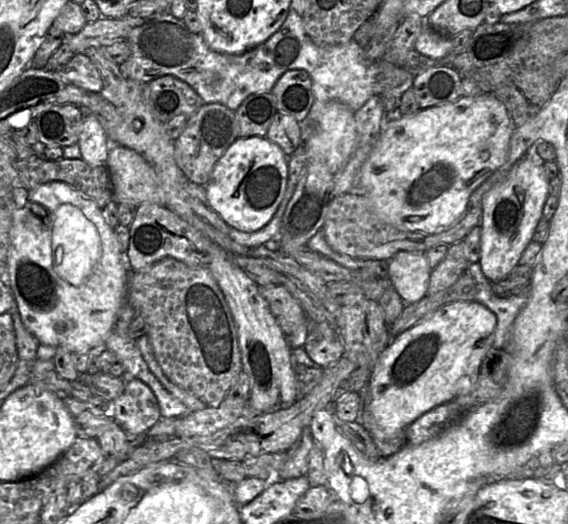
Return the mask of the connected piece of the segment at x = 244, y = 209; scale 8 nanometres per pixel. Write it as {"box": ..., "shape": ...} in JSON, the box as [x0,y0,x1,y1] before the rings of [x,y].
{"box":[205,136,288,232],"shape":[[[265,136],[237,138],[214,165],[205,185],[211,207],[230,227],[243,232],[262,228],[273,217],[285,192],[288,157]]]}

